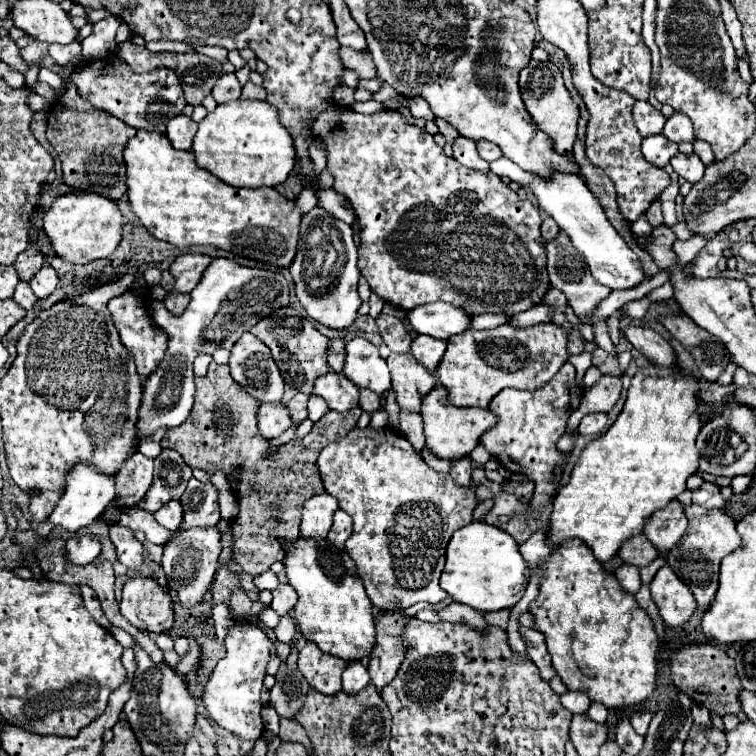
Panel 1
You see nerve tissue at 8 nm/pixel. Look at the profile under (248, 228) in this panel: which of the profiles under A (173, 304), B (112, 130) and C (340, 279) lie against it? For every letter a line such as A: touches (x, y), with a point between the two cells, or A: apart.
A: apart
B: touches (125, 163)
C: touches (298, 241)

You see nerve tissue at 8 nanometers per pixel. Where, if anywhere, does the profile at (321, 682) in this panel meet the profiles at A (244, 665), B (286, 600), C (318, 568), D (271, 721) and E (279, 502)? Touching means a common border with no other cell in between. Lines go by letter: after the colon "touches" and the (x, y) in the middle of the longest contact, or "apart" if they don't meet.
A: apart
B: apart
C: touches (326, 652)
D: apart
E: apart

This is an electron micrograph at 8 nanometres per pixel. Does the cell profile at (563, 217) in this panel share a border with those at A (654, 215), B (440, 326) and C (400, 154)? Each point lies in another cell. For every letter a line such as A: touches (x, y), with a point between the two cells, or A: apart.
A: apart
B: apart
C: touches (494, 173)

